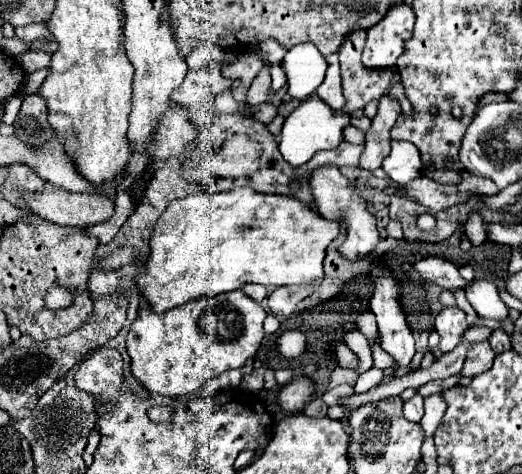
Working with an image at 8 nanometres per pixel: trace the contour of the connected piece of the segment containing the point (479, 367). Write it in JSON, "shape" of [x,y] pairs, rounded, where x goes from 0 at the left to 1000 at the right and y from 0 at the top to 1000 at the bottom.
{"shape":[[[933,717],[914,722],[895,747],[883,793],[914,793],[921,785],[933,785],[941,776],[941,768],[944,768],[944,755],[948,755],[948,743],[941,738],[937,722]]]}

